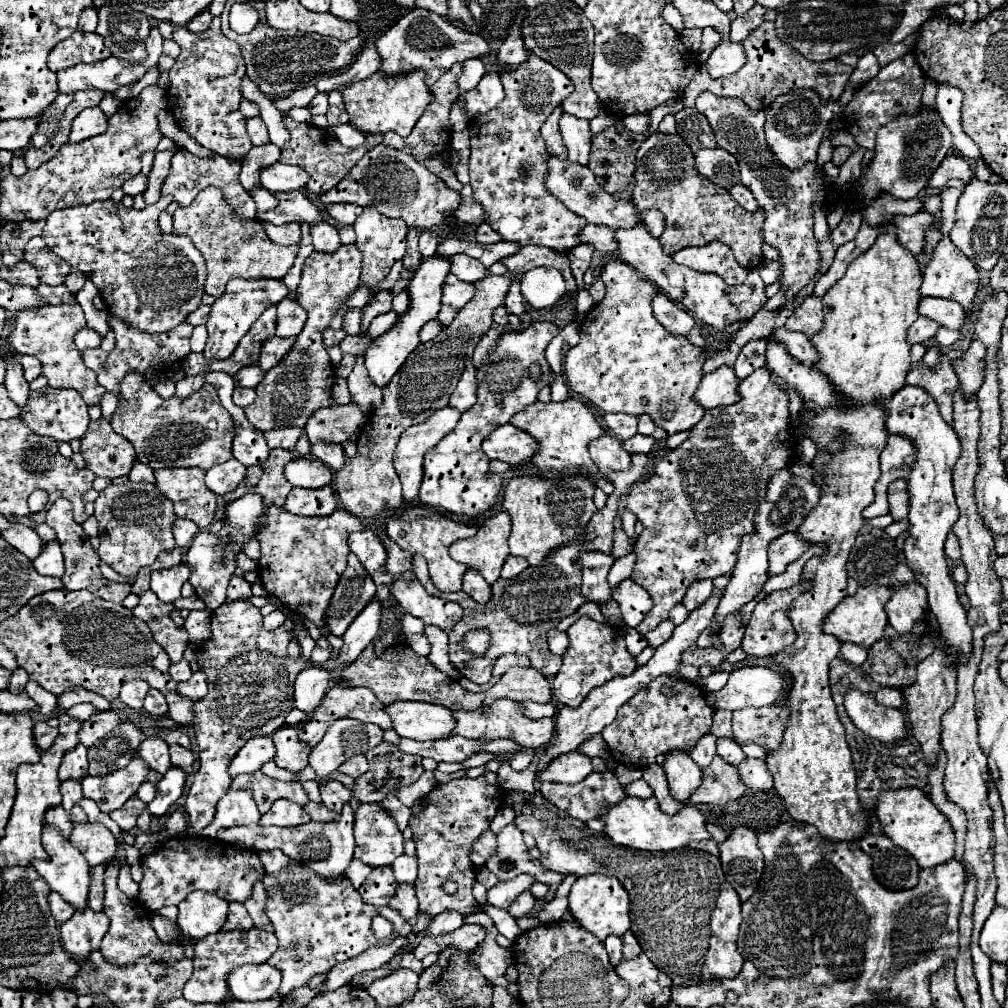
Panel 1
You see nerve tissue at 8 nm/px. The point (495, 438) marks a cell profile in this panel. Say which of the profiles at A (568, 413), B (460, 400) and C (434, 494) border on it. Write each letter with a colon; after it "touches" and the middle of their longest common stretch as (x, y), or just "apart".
A: touches (526, 433)
B: apart
C: touches (487, 435)

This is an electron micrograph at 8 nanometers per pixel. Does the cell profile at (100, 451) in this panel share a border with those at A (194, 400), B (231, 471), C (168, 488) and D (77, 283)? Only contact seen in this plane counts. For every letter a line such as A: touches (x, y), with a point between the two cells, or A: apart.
A: touches (124, 437)
B: apart
C: apart
D: apart

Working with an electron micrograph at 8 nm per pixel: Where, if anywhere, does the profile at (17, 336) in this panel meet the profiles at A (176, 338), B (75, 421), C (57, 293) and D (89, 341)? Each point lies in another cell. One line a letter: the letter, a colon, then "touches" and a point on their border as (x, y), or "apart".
A: touches (93, 372)
B: touches (72, 389)
C: touches (60, 304)
D: touches (74, 340)

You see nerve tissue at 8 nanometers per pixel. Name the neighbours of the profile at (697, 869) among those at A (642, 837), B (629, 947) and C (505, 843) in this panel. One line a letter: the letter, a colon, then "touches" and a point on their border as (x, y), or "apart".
A: touches (639, 849)
B: touches (637, 940)
C: touches (549, 869)

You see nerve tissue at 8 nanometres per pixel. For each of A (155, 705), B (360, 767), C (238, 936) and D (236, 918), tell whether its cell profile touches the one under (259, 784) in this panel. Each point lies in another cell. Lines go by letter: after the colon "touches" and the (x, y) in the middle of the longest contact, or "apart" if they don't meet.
A: apart
B: apart
C: apart
D: apart

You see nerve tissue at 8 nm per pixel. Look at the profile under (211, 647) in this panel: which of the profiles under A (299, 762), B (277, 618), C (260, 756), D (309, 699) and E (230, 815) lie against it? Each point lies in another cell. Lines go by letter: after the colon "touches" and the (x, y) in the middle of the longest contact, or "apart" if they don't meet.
A: touches (277, 729)
B: touches (267, 629)
C: touches (240, 749)
D: touches (294, 682)
E: touches (215, 812)

